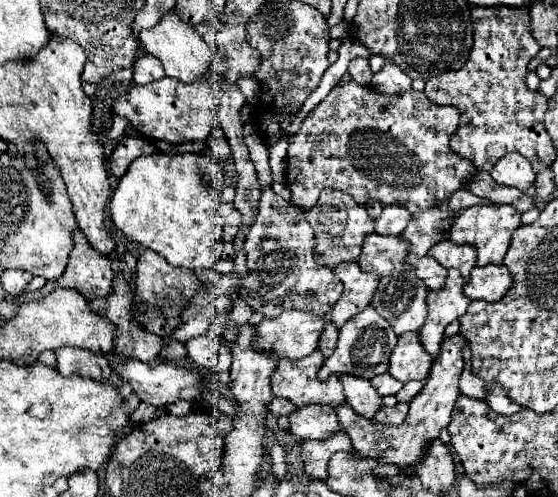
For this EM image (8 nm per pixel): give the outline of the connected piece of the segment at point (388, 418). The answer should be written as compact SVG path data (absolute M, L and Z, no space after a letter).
M397 403L395 407L383 407L381 413L377 413L375 421L385 425L400 425L409 411L409 405L407 403Z

